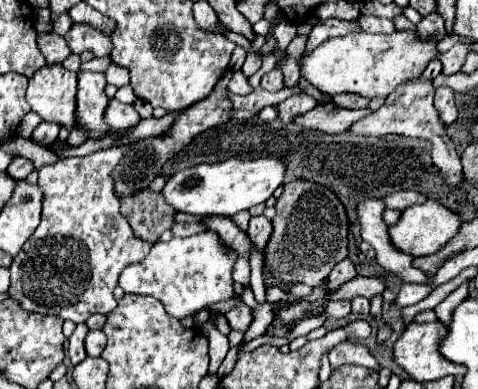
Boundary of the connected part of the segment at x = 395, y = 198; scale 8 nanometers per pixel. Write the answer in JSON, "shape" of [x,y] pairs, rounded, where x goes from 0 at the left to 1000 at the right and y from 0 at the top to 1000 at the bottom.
{"shape":[[[831,491],[831,496],[818,496],[805,506],[805,527],[814,537],[847,542],[851,532],[864,532],[872,522],[889,522],[889,512],[893,512],[893,501],[877,496],[877,491]]]}

